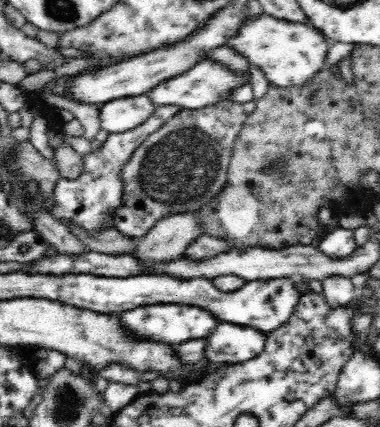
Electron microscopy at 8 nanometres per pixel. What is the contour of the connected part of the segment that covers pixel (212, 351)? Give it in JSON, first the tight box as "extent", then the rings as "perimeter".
{"extent":[205,322,267,365],"perimeter":[[[220,322],[207,340],[205,360],[235,365],[260,356],[266,345],[267,333],[248,325]]]}

